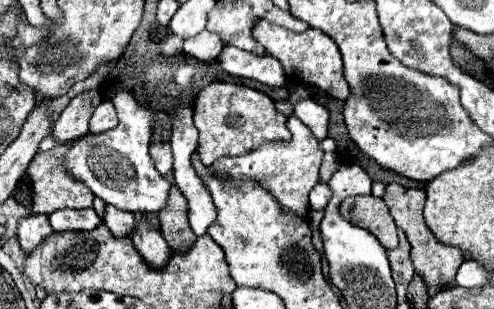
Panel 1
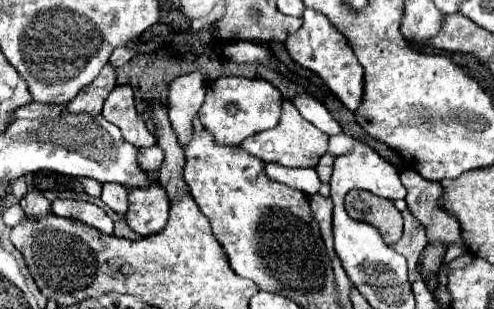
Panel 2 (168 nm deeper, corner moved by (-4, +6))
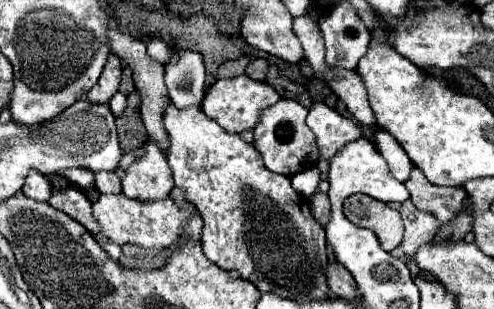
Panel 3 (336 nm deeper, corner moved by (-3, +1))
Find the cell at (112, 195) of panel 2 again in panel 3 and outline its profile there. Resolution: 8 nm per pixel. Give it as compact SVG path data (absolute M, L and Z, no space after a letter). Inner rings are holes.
M96 171L96 187L100 193L114 193L114 191L122 191L120 185L120 173L116 171Z

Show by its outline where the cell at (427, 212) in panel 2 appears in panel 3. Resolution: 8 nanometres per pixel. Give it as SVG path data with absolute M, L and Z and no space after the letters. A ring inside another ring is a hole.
M418 167L412 169L412 173L404 185L410 191L412 203L416 207L420 207L422 211L436 215L440 223L448 223L464 209L466 191L462 187L432 185Z

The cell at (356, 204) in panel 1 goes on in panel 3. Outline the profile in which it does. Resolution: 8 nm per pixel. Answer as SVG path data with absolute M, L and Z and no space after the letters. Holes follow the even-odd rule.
M362 193L350 195L344 201L344 215L354 225L374 231L384 251L392 251L402 243L404 225L400 213L374 197Z

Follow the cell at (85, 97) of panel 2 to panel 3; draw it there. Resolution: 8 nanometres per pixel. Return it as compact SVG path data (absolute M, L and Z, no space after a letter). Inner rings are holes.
M110 55L104 71L98 79L98 83L92 87L90 93L86 93L86 99L92 103L108 103L110 97L118 91L120 85L120 73L122 73L122 63L118 55Z

